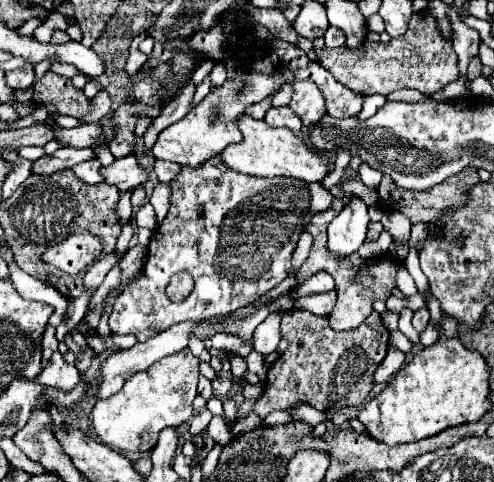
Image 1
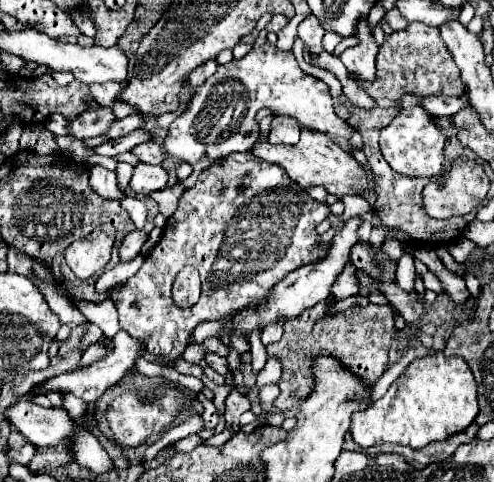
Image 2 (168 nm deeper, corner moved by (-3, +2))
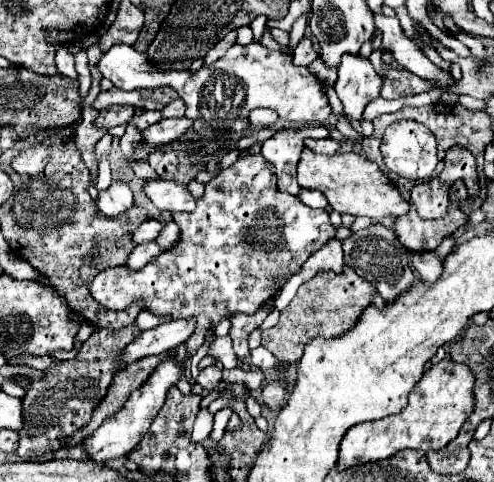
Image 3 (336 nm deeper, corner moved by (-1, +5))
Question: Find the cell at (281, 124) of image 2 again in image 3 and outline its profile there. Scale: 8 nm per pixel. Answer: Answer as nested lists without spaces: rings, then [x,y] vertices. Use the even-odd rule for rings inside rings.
[[[318,125],[316,127],[305,128],[305,130],[279,130],[273,138],[269,138],[261,146],[261,156],[271,162],[275,168],[277,176],[277,188],[287,194],[297,194],[299,184],[297,184],[297,162],[303,152],[303,140],[318,134],[318,139],[329,137],[326,127]]]

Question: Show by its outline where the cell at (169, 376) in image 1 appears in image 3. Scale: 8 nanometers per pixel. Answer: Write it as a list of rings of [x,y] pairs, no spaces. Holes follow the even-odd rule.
[[[229,336],[215,338],[215,342],[211,346],[211,356],[222,362],[223,367],[226,369],[235,368],[237,362],[239,362],[239,358],[233,352],[233,340]]]

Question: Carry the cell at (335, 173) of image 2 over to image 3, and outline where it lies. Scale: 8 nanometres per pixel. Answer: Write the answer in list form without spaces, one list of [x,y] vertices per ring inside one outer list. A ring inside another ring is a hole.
[[[305,148],[299,160],[297,178],[299,186],[323,192],[333,210],[351,216],[367,216],[371,218],[373,224],[389,218],[399,218],[409,210],[409,202],[403,200],[393,180],[389,180],[375,162],[359,154],[325,156],[325,154],[313,154],[309,148]]]

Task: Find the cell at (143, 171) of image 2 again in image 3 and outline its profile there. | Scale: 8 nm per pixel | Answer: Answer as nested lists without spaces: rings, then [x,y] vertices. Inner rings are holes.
[[[149,180],[145,184],[145,192],[151,202],[169,212],[191,212],[195,210],[195,198],[187,190],[187,186],[177,184],[173,180]]]

